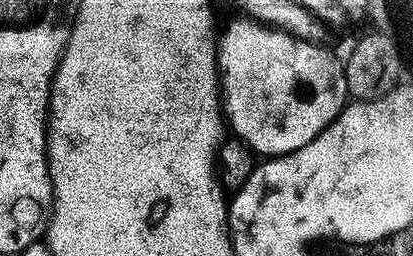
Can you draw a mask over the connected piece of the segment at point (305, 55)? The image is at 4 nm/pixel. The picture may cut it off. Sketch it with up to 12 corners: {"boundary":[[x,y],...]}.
{"boundary":[[238,19],[217,41],[221,105],[264,158],[348,104],[322,44]]}

